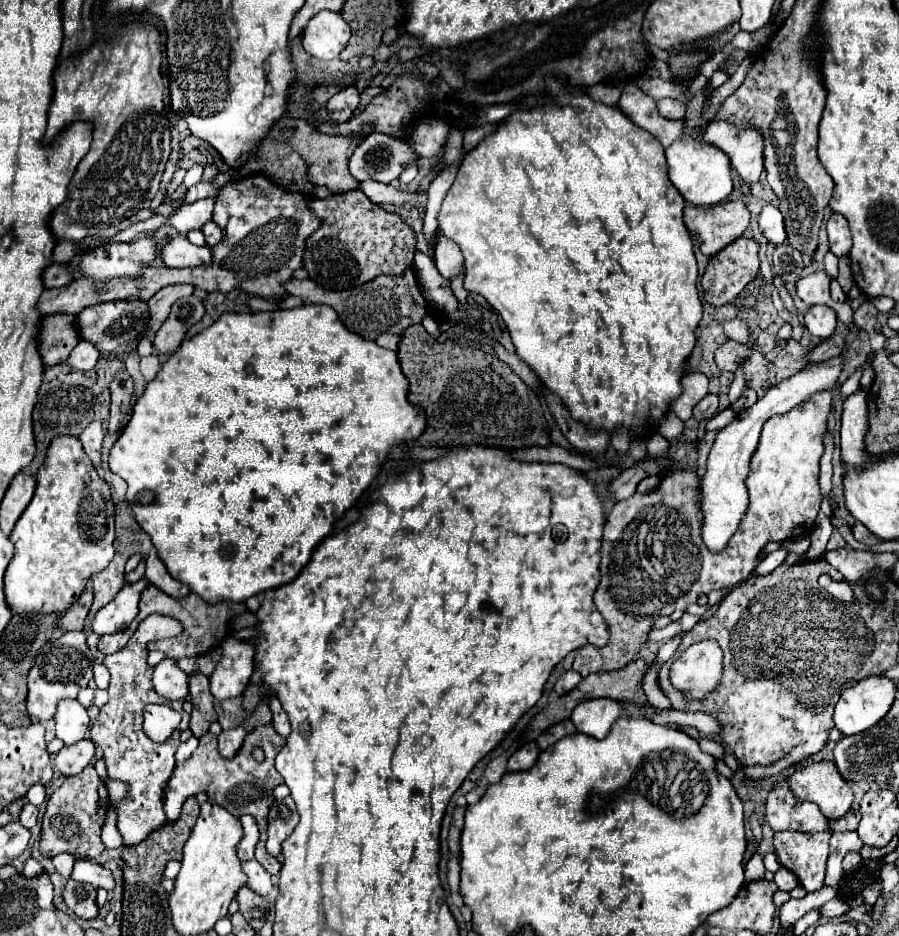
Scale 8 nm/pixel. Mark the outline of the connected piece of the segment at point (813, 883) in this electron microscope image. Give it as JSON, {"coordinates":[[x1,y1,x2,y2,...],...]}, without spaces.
{"coordinates":[[774,833,774,849,780,863,792,869,806,891,816,891,824,885,830,833]]}

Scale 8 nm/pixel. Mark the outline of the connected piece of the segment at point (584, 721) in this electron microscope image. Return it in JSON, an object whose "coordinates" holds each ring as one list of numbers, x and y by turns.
{"coordinates":[[598,697,580,703,570,719,576,725,576,729,582,731,584,735,590,735,594,739,604,739,610,733,614,721,620,719,622,711,624,703,608,697]]}

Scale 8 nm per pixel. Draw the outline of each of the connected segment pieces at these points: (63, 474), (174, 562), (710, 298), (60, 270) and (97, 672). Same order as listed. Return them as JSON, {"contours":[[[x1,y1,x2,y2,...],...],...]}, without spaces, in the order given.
{"contours":[[[72,435,52,439,36,481,34,499,16,521,10,535,16,551,6,569,4,593,8,595,14,613,62,613,82,595,88,579,104,569,114,557,114,501,110,485,96,473,80,439]],[[302,305,270,313,224,313,202,333,182,341,178,351,162,365,154,381,146,385,124,433,110,451,110,469,128,483,126,499,132,505,138,525,150,535,168,573,190,585,190,589,210,605,220,601,240,603,252,595,294,581,300,569,310,561,314,549,334,530,334,523,344,517,344,513,370,487,370,481,378,477,390,451,408,447,408,443,424,433,426,413,408,401,408,387,408,379,404,379,396,353,350,333,332,307]],[[736,239,732,245,724,247,720,253,716,253,706,267,706,273,702,277,702,289,704,297,710,305,726,305,736,301,736,297,744,291,744,287,754,281,758,275,758,243,754,239]],[[54,263,54,265,48,265,42,273,42,283,44,283,44,289,54,289,54,287,64,287,72,281,72,273,68,271,68,265,60,265,60,263]],[[96,665,94,667,94,681,98,685,98,689,106,689,110,683,110,671,106,665]]]}

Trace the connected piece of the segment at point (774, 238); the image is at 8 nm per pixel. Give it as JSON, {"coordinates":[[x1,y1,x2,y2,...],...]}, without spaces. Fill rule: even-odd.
{"coordinates":[[766,205,766,207,762,209,762,213,760,213,758,223,760,223,760,231,764,233,764,237,766,237,770,243,778,245,780,239,786,239,784,217,782,217,782,213,778,211,778,207]]}

